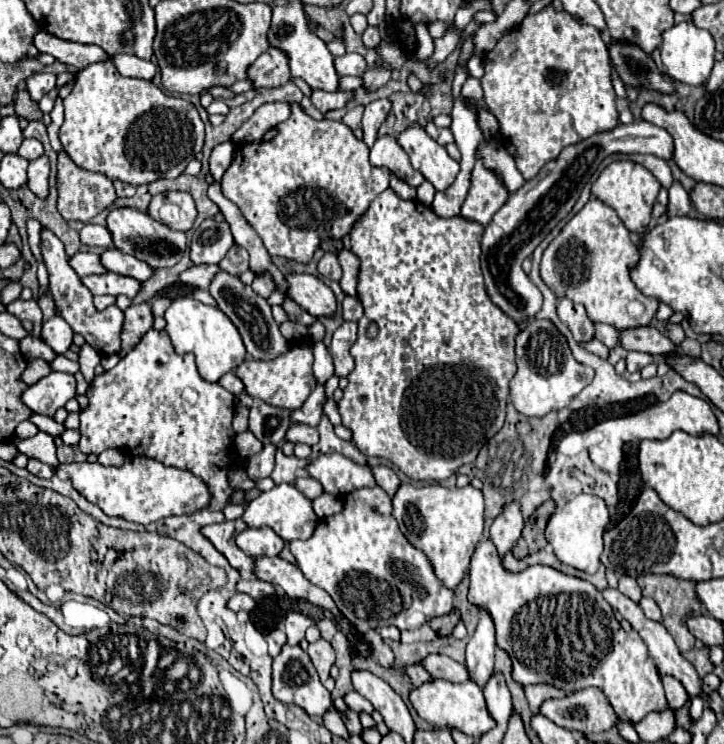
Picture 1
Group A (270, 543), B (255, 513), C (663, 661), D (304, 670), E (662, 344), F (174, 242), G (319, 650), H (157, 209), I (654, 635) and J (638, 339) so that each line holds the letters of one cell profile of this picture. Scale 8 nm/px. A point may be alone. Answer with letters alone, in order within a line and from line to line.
A
B
C I
D
E J
F
G
H

